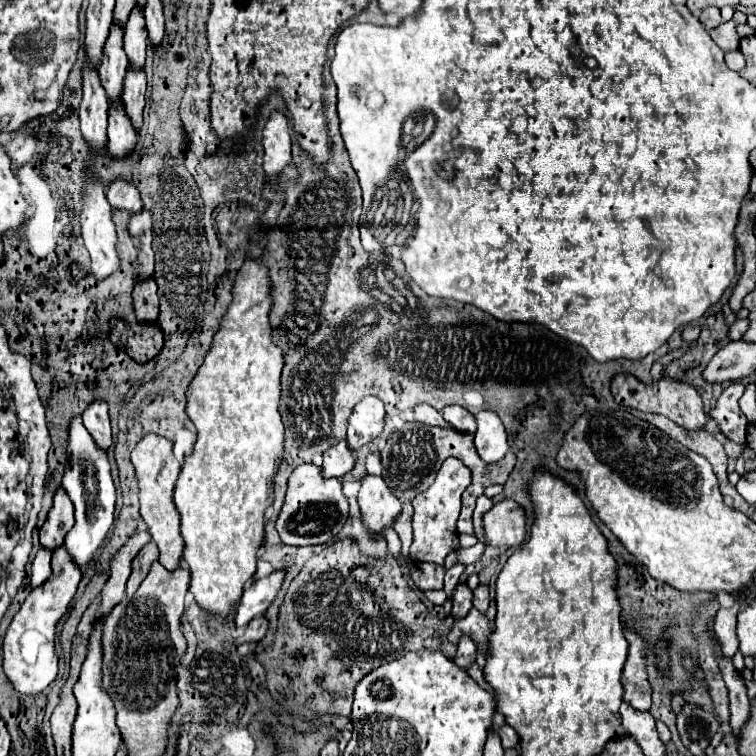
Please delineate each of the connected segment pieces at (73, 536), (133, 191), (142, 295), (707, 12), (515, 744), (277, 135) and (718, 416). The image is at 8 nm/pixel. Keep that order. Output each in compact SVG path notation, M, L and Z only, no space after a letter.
M73 418L69 428L69 464L65 468L63 476L63 488L69 494L73 506L75 506L75 526L67 534L65 548L71 560L75 560L75 566L85 572L89 564L95 558L95 552L101 548L103 540L107 538L109 528L115 520L115 486L107 462L107 454L99 450L91 438L91 434L85 430L81 418Z
M113 182L109 186L107 200L113 210L127 210L129 214L139 214L143 210L139 190L129 182Z
M155 280L137 282L133 290L133 308L139 324L155 324L159 316L159 296Z
M705 8L699 20L703 22L703 26L705 26L707 30L713 30L713 28L717 28L719 24L723 24L723 18L721 18L719 8Z
M507 724L501 726L499 736L501 736L503 748L519 748L519 734L511 726L507 726Z
M281 112L271 114L263 130L263 148L265 148L263 168L267 176L275 180L275 174L281 172L281 168L291 162L291 132L287 118Z
M733 382L723 390L719 396L715 408L709 412L711 418L721 426L723 434L733 442L745 442L745 430L747 430L747 418L739 410L739 396L743 394L745 386L741 382Z

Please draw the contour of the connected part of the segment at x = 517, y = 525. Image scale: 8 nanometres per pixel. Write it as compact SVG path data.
M503 500L493 504L489 512L483 514L483 532L485 532L485 544L495 548L517 548L525 538L525 514L521 506L513 500Z

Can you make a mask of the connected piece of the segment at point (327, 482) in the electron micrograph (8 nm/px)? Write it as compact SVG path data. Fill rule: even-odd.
M303 464L289 478L285 504L275 522L275 528L285 544L317 546L333 540L341 532L347 516L349 506L341 492L341 480L321 476L321 468L315 464Z

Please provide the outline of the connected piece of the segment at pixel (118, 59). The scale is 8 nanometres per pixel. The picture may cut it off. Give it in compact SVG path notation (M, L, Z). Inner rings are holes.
M113 24L111 34L105 42L103 62L99 66L99 78L109 102L119 100L123 96L123 72L127 72L127 64L129 62L123 52L123 30Z

